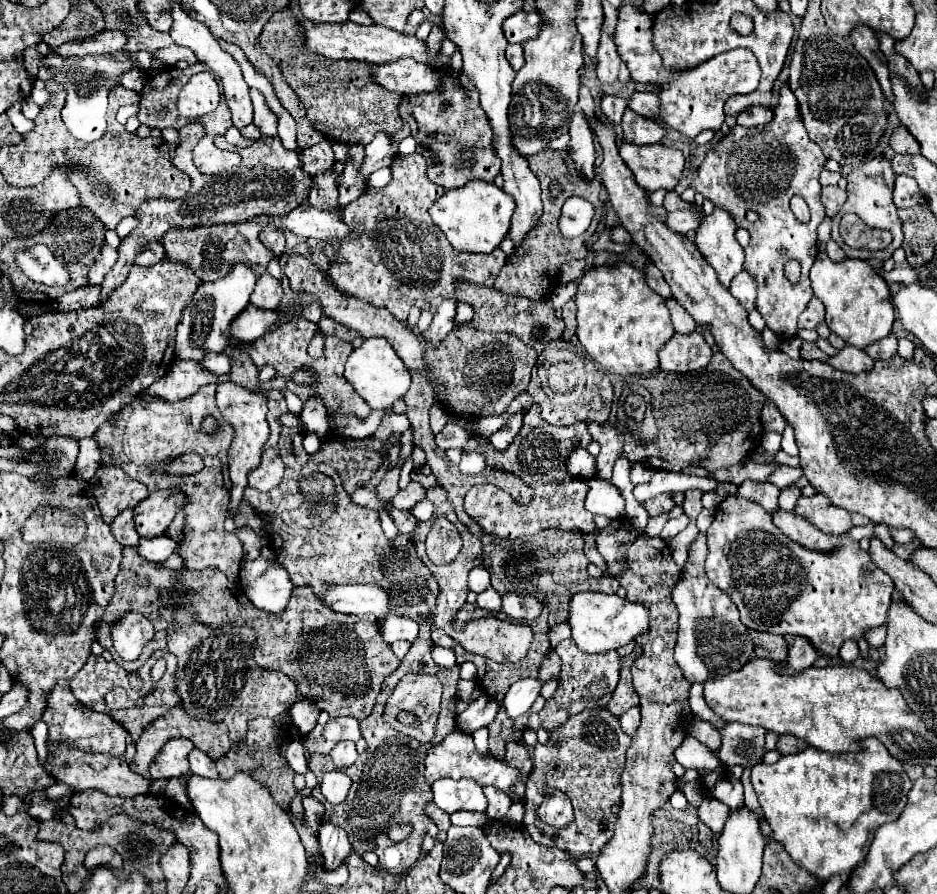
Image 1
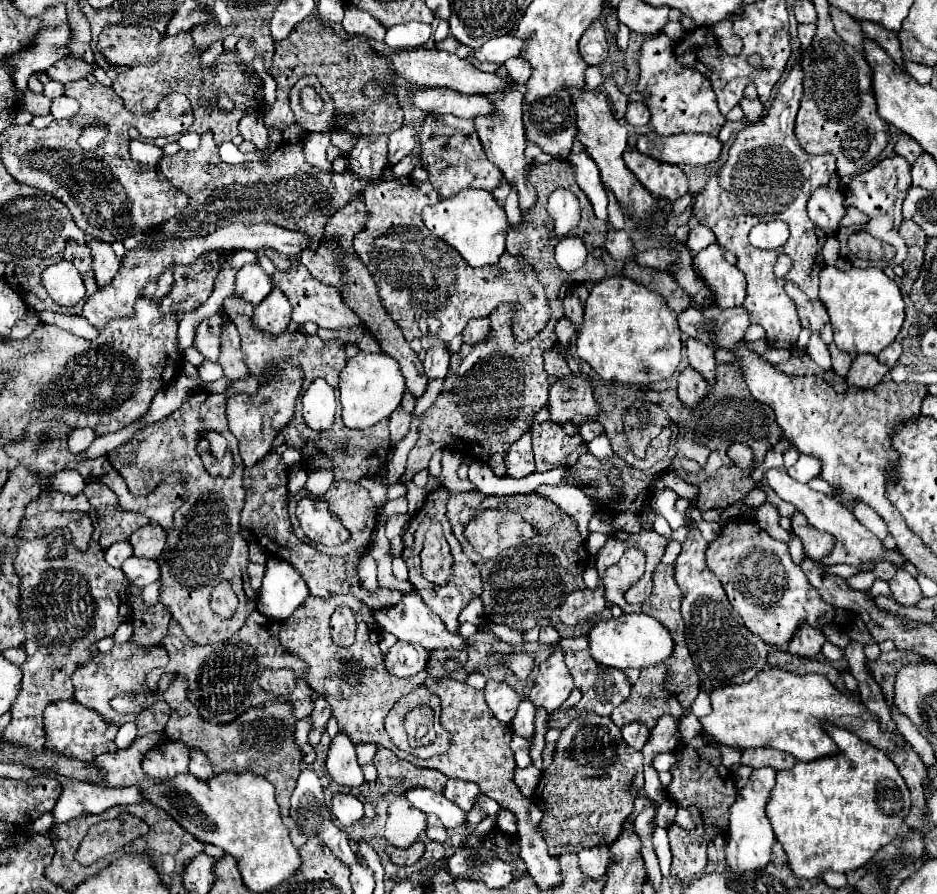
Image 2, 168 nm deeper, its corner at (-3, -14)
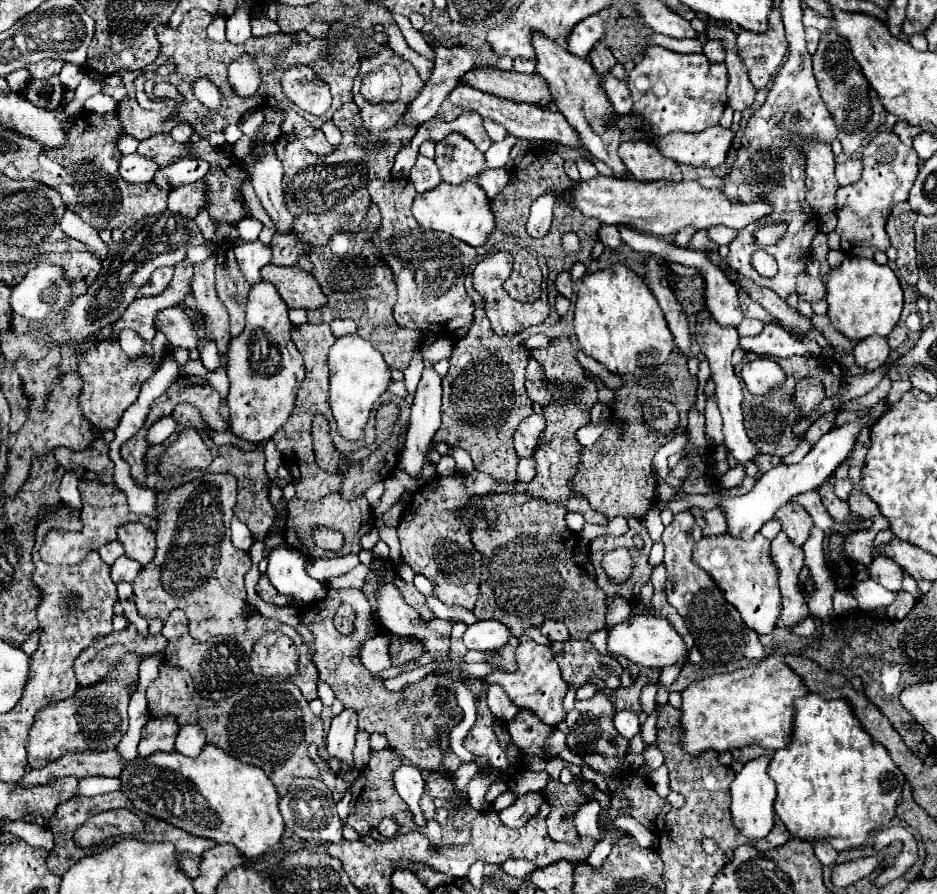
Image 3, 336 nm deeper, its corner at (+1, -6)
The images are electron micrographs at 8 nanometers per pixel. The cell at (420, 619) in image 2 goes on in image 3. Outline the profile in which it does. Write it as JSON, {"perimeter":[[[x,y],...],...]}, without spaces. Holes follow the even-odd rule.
{"perimeter":[[[489,619],[469,625],[467,633],[463,635],[463,641],[469,650],[486,652],[505,647],[511,637],[511,631],[501,621]]]}

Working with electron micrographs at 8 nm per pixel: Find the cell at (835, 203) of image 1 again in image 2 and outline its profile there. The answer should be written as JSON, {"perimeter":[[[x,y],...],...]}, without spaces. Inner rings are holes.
{"perimeter":[[[821,187],[813,191],[807,203],[809,219],[823,229],[827,235],[835,235],[839,229],[839,221],[845,215],[845,205],[843,205],[843,193],[841,191],[831,191],[829,187]]]}

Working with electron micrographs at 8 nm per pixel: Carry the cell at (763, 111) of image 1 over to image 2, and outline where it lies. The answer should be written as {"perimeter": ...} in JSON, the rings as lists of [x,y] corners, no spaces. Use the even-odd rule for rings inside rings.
{"perimeter":[[[741,99],[741,107],[743,107],[747,123],[761,123],[763,121],[763,105],[759,103],[759,99],[755,99],[755,101]]]}

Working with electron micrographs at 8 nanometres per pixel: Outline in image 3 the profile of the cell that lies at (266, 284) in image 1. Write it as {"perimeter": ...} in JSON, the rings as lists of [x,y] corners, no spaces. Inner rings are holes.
{"perimeter":[[[259,281],[251,285],[245,307],[245,329],[231,339],[227,349],[231,431],[251,443],[267,441],[281,429],[293,411],[297,391],[305,379],[305,365],[291,341],[291,323],[283,303],[271,283]]]}

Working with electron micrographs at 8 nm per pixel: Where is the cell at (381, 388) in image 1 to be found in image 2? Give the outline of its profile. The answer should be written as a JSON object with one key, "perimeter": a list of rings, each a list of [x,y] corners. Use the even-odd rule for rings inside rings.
{"perimeter":[[[359,351],[347,361],[339,377],[339,401],[343,407],[343,423],[351,429],[367,429],[375,423],[391,417],[399,407],[405,393],[405,377],[399,371],[399,363],[387,353],[363,353]]]}

